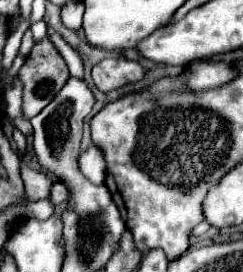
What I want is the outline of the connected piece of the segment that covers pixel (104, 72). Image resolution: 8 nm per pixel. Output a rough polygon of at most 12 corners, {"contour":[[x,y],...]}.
{"contour":[[127,57],[93,67],[99,91],[139,81],[145,69]]}

